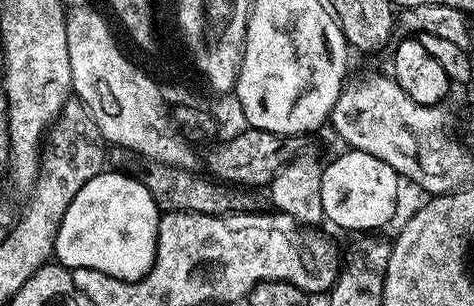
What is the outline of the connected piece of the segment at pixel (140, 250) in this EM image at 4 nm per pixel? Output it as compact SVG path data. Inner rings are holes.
M122 172L98 174L73 196L73 204L65 208L65 216L57 228L54 257L58 265L70 271L93 268L117 280L136 282L155 263L160 217L160 208L153 196L149 196L145 184Z

